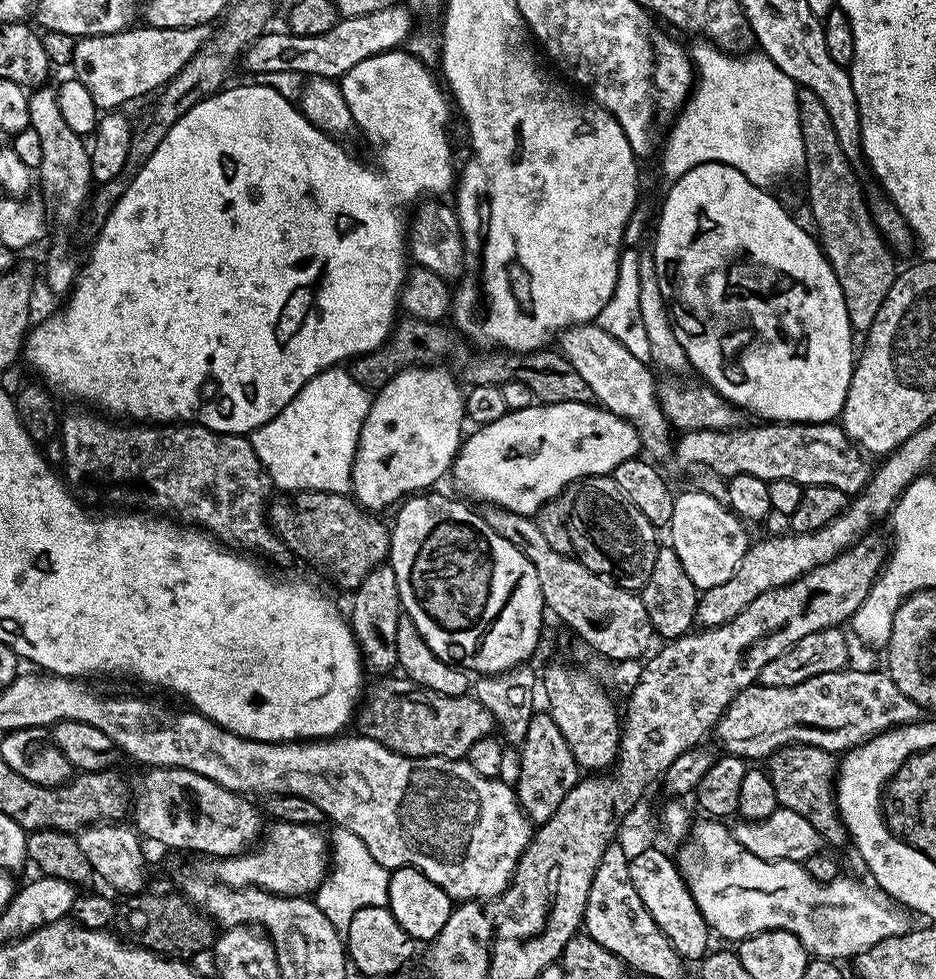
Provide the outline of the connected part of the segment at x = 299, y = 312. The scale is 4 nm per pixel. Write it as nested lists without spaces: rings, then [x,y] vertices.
[[[393,50],[378,54],[374,58],[366,58],[366,62],[358,62],[358,66],[354,66],[354,70],[350,70],[348,75],[339,77],[340,89],[346,98],[346,106],[350,106],[350,114],[354,114],[356,127],[361,133],[365,132],[369,136],[368,140],[376,147],[376,156],[380,159],[380,164],[385,168],[385,172],[375,172],[370,165],[363,164],[360,160],[355,160],[344,149],[345,145],[341,141],[333,140],[331,136],[315,128],[304,117],[303,112],[300,111],[293,101],[291,104],[278,89],[271,88],[268,84],[240,84],[237,88],[228,86],[217,92],[215,96],[208,96],[204,100],[199,100],[197,104],[193,104],[180,117],[177,124],[164,135],[158,150],[154,150],[154,154],[150,154],[146,166],[142,166],[142,170],[138,174],[138,178],[134,179],[130,188],[118,198],[113,212],[109,214],[105,224],[100,227],[100,231],[94,236],[96,245],[93,246],[92,253],[88,256],[88,261],[86,259],[83,261],[80,274],[76,278],[76,284],[67,297],[66,303],[68,305],[65,306],[64,312],[56,312],[53,316],[46,317],[37,328],[35,325],[29,331],[26,343],[22,349],[23,359],[25,361],[28,359],[29,366],[41,376],[37,377],[57,397],[69,396],[72,400],[85,400],[88,404],[97,404],[100,407],[97,409],[103,410],[105,413],[111,414],[116,418],[127,418],[132,422],[151,422],[156,426],[172,426],[177,422],[191,422],[193,425],[201,428],[209,428],[212,432],[251,434],[257,428],[261,428],[266,422],[273,420],[280,412],[283,412],[284,407],[300,393],[302,386],[310,378],[314,378],[318,373],[324,372],[327,368],[343,365],[357,356],[364,355],[365,352],[373,352],[375,348],[383,346],[384,341],[394,331],[394,321],[397,319],[396,308],[398,312],[398,301],[401,299],[406,279],[406,267],[404,268],[404,256],[406,260],[406,216],[404,220],[404,207],[412,203],[412,205],[415,205],[421,198],[443,197],[443,192],[447,190],[448,183],[452,180],[452,148],[448,145],[448,104],[450,108],[450,100],[446,95],[445,89],[442,87],[441,81],[437,77],[437,81],[432,77],[432,71],[431,67],[428,67],[423,61],[416,59],[407,51]]]

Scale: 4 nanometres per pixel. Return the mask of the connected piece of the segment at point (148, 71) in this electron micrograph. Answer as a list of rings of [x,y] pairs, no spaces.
[[[133,26],[122,32],[106,34],[105,36],[85,36],[77,39],[71,67],[76,68],[75,79],[90,90],[94,98],[94,106],[101,110],[116,110],[120,104],[128,104],[147,92],[155,93],[165,87],[181,72],[188,62],[196,57],[202,43],[200,28],[153,28],[151,26]]]

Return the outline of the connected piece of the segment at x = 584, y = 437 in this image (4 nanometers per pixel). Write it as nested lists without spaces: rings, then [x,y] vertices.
[[[583,399],[561,404],[534,402],[529,408],[517,412],[508,411],[502,418],[498,418],[498,422],[477,427],[476,433],[463,441],[458,464],[468,471],[468,476],[472,479],[473,486],[480,491],[481,498],[488,500],[484,502],[497,508],[505,508],[514,514],[535,517],[545,503],[563,493],[567,484],[575,485],[585,478],[609,475],[618,466],[622,466],[622,462],[637,459],[639,452],[636,451],[642,444],[642,438],[637,434],[634,425],[603,406],[584,403]]]

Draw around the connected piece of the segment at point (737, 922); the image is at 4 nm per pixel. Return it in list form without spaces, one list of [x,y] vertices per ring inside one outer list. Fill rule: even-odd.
[[[712,818],[712,880],[706,884],[704,882],[694,882],[694,884],[687,884],[689,892],[692,893],[694,902],[700,908],[701,914],[704,916],[704,921],[707,922],[709,929],[714,930],[720,936],[725,936],[728,940],[733,942],[739,942],[744,940],[748,936],[756,936],[759,932],[789,932],[798,937],[802,942],[802,946],[813,957],[821,960],[834,960],[837,962],[844,962],[844,959],[854,958],[857,953],[864,952],[870,946],[874,946],[880,940],[885,940],[891,936],[899,936],[905,931],[906,925],[904,920],[896,912],[891,912],[884,904],[879,904],[874,897],[868,892],[863,892],[858,885],[852,880],[843,880],[843,878],[837,878],[830,881],[815,880],[805,870],[803,863],[795,860],[763,860],[758,858],[758,854],[750,854],[750,850],[746,850],[744,847],[736,841],[733,829],[727,828],[727,823],[721,822],[719,819]]]

